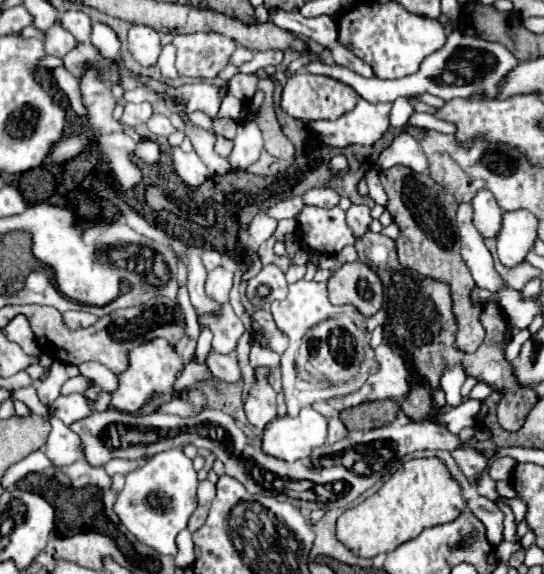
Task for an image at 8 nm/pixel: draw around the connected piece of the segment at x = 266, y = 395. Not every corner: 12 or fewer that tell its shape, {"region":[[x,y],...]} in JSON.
{"region":[[254,368],[244,404],[260,430],[276,418],[276,392],[268,368]]}

